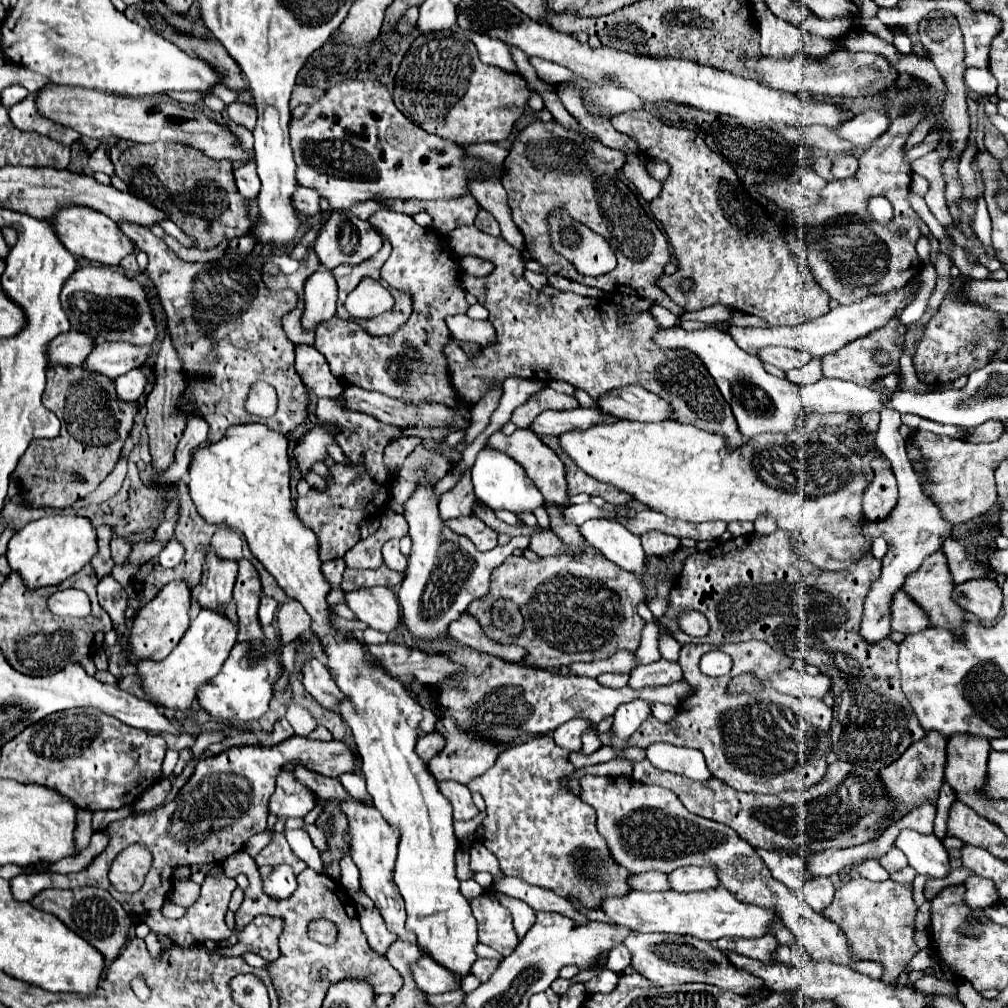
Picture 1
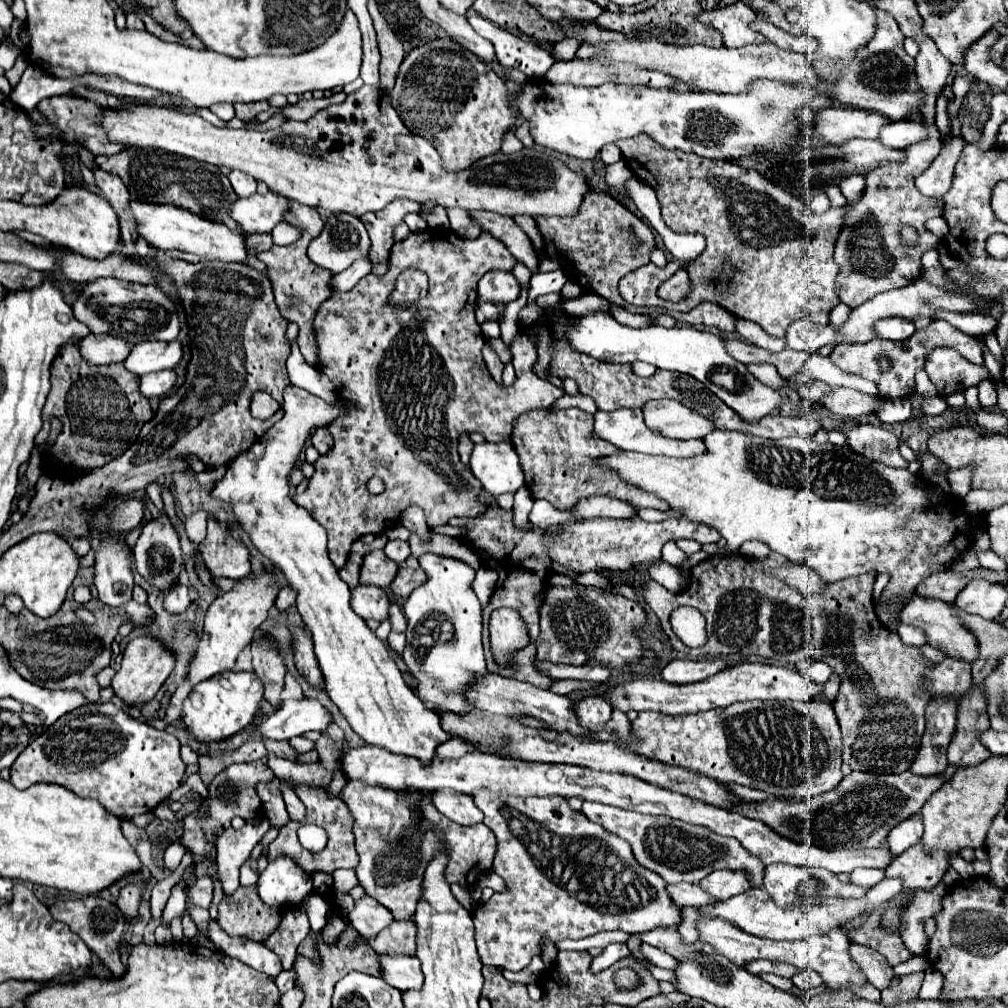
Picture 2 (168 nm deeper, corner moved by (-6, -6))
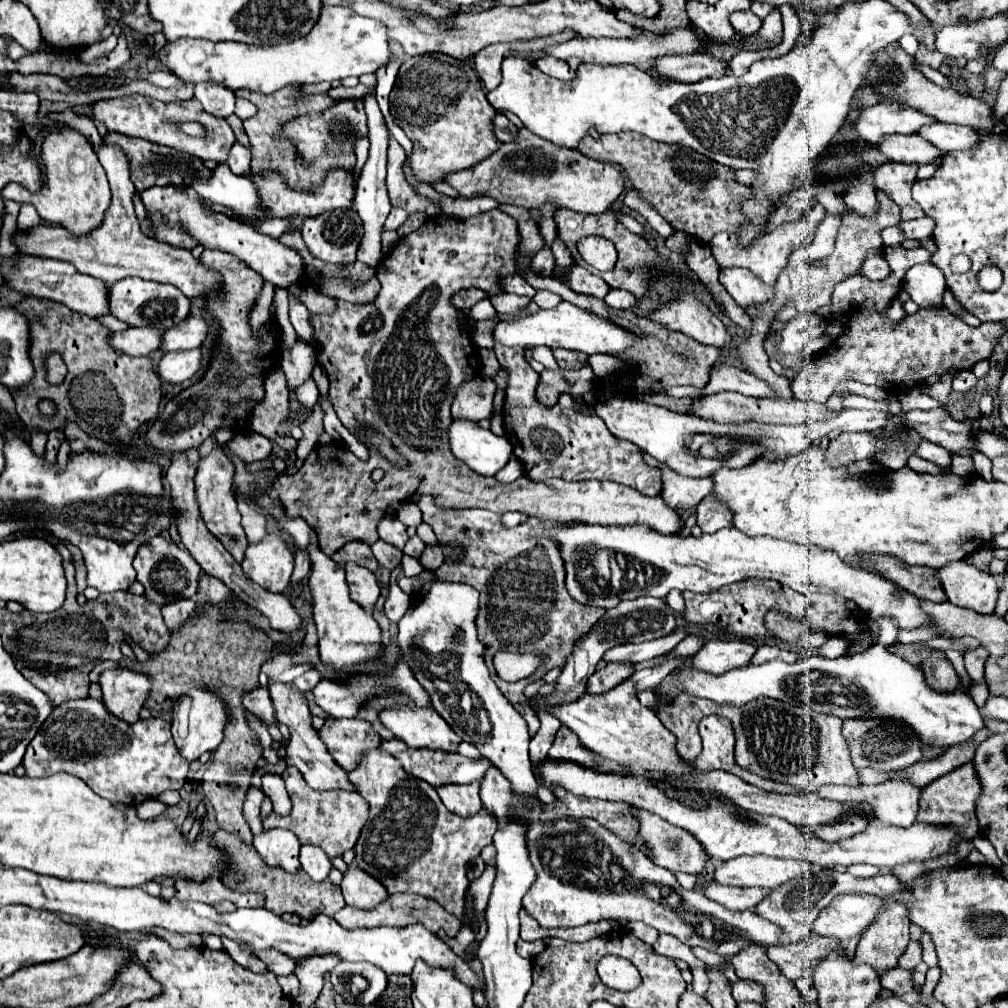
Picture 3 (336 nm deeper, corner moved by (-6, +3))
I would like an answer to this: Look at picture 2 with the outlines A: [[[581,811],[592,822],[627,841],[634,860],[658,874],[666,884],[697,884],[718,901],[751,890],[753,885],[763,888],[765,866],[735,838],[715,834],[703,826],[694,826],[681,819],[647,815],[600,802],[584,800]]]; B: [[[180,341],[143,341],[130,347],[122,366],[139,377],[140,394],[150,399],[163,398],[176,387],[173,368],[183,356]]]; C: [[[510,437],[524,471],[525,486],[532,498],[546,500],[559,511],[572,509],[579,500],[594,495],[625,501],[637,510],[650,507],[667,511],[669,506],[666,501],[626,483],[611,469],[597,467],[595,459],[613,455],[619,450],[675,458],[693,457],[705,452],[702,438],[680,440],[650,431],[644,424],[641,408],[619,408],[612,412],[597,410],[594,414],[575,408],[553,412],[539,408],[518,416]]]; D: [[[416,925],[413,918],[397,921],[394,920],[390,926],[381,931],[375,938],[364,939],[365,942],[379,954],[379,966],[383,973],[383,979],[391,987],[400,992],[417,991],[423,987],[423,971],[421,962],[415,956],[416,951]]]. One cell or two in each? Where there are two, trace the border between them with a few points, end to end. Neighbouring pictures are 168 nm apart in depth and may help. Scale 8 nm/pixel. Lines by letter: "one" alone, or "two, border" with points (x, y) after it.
A: two, border (696, 883), (713, 870), (735, 869), (742, 871), (752, 885)
B: two, border (172, 370), (162, 369), (148, 372), (139, 378)
C: two, border (593, 414), (590, 432), (594, 436), (611, 443), (618, 450)
D: two, border (379, 955), (397, 954), (414, 956)

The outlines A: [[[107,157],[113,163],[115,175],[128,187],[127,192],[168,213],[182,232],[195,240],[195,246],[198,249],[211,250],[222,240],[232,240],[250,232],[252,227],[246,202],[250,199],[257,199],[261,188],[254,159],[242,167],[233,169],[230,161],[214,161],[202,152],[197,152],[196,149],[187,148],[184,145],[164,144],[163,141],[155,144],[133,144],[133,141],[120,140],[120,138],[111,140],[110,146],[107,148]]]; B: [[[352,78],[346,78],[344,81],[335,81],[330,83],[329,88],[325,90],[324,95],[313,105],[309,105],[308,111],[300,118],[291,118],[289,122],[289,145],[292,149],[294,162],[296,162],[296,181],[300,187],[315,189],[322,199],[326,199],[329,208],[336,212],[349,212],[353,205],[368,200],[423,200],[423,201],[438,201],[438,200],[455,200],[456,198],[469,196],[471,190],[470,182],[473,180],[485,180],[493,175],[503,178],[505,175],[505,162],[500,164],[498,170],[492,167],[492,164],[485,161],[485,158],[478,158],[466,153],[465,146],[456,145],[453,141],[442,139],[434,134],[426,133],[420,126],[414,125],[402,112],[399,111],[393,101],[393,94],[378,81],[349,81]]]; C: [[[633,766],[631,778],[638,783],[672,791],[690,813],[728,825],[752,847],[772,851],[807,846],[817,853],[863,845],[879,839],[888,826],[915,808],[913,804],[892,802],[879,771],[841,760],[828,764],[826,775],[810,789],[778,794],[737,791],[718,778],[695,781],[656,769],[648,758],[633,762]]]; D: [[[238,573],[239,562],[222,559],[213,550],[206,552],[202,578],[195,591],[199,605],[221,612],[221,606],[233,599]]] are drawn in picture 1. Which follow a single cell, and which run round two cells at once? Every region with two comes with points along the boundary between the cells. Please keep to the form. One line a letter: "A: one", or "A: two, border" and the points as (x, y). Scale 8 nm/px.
A: two, border (233, 169), (232, 179), (234, 184), (237, 191), (246, 200)
B: one
C: one
D: one

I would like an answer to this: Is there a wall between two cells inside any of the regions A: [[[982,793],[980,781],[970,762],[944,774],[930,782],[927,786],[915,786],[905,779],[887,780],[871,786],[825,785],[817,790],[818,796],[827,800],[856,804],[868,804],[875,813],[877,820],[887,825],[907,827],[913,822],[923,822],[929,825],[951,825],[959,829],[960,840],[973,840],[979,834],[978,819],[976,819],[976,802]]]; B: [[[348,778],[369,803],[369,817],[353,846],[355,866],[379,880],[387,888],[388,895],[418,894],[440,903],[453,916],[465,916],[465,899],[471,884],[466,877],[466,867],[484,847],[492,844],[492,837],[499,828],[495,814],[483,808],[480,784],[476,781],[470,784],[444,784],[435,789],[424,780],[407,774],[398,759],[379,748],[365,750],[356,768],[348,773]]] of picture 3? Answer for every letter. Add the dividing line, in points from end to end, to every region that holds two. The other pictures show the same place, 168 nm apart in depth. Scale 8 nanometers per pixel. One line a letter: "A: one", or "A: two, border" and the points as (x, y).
A: two, border (921, 787), (918, 804), (916, 820)
B: two, border (435, 789), (441, 802), (450, 811), (458, 815), (471, 816), (482, 807)

